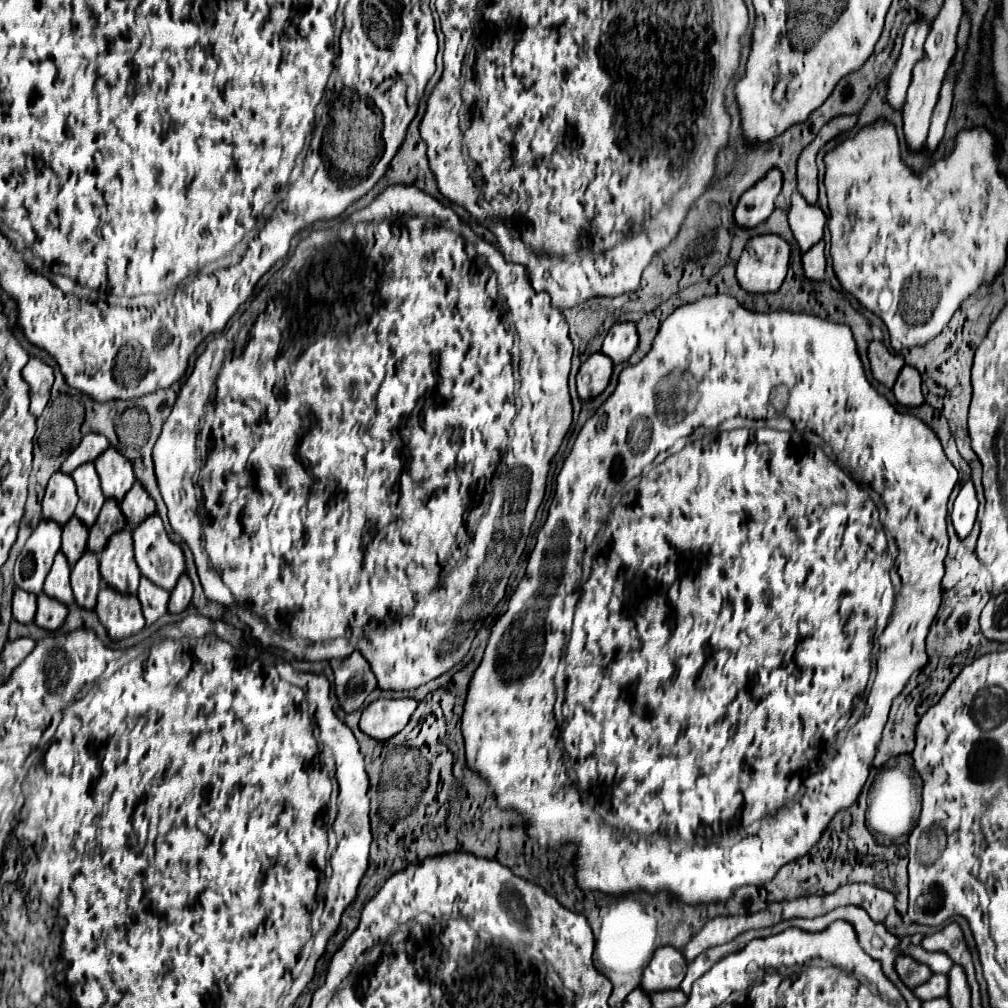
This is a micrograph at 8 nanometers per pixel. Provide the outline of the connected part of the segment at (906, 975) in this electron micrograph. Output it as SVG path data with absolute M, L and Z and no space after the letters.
M907 954L899 956L899 960L895 962L895 966L897 966L897 972L899 972L901 980L903 980L907 986L911 986L911 988L923 984L927 978L933 976L933 972L931 972L929 966L917 962L915 958L911 958L911 956L907 956Z

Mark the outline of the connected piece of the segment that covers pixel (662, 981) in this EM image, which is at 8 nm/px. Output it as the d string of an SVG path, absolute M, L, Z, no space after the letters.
M663 946L655 950L653 960L643 972L641 988L645 992L657 992L657 990L671 990L679 988L683 976L687 972L687 960L683 954L671 946Z

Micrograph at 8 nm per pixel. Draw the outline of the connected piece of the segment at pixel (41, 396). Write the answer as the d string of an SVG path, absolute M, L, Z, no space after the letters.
M31 358L23 368L23 378L29 384L29 400L31 400L31 414L41 416L47 400L49 390L53 384L53 368L41 362L39 358Z

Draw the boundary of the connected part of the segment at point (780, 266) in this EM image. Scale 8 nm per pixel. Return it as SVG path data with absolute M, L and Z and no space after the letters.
M777 234L749 238L737 262L737 280L747 292L775 292L785 280L789 244Z

